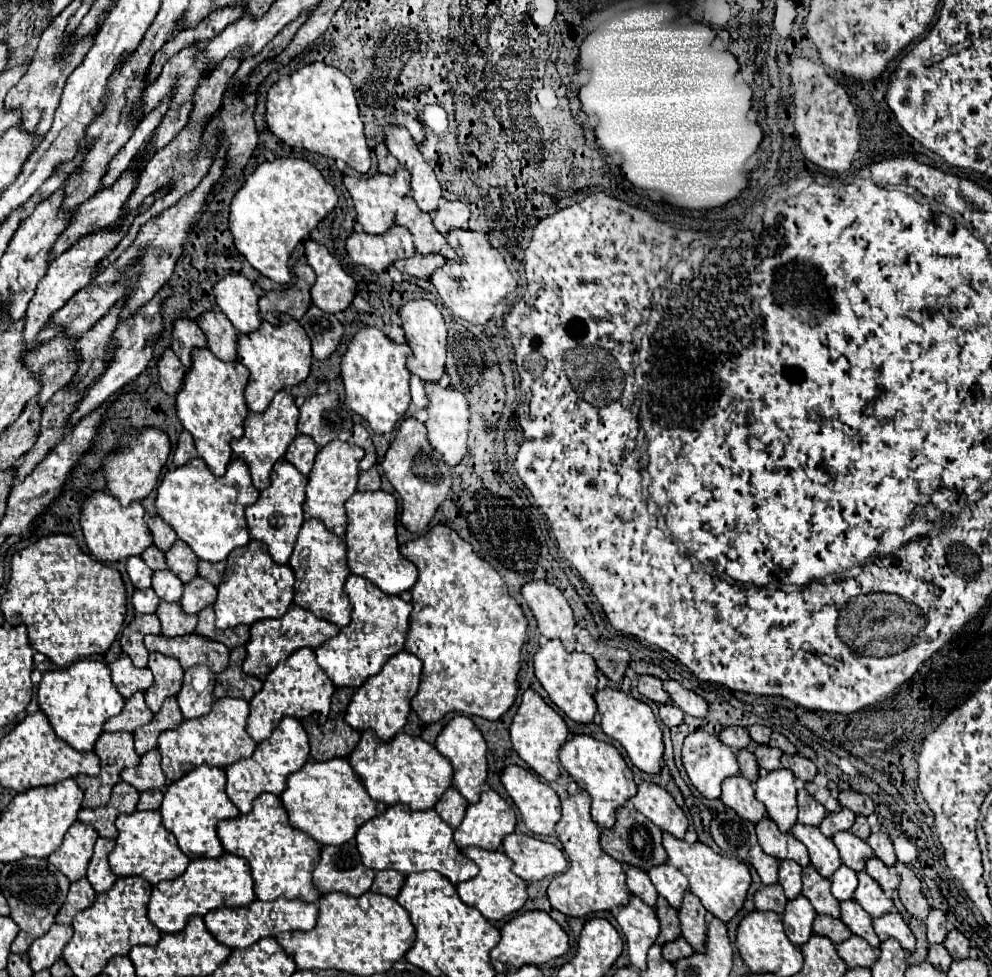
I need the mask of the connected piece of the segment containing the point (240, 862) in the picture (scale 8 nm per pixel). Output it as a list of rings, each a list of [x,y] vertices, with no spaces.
[[[226,852],[220,858],[196,858],[188,864],[182,876],[158,882],[150,896],[148,918],[162,932],[180,932],[190,916],[206,916],[214,908],[246,906],[254,900],[254,880],[248,862],[240,856]]]

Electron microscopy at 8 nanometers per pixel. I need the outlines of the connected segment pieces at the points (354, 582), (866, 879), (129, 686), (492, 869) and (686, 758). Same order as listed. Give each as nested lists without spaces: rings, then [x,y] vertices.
[[[350,576],[346,580],[344,592],[350,596],[354,606],[352,622],[340,630],[338,636],[316,648],[316,658],[320,668],[330,676],[334,686],[362,686],[370,676],[376,676],[386,660],[404,650],[404,640],[410,624],[412,606],[400,596],[388,596],[380,592],[370,580],[362,576]]]
[[[860,872],[858,878],[860,878],[860,884],[858,884],[858,888],[856,888],[854,898],[856,898],[856,902],[858,902],[872,918],[880,918],[880,916],[884,916],[884,914],[888,914],[888,912],[894,910],[892,900],[884,896],[882,888],[880,888],[876,882],[872,882],[870,876],[866,876],[864,872]]]
[[[122,654],[116,662],[110,664],[110,672],[112,682],[124,698],[130,698],[138,690],[146,692],[154,684],[152,672],[148,668],[136,668],[126,654]]]
[[[476,846],[464,848],[462,852],[470,860],[474,860],[478,864],[478,868],[480,868],[480,872],[478,872],[476,878],[466,880],[466,882],[460,882],[456,886],[458,888],[458,894],[460,894],[460,898],[462,898],[464,904],[468,904],[472,908],[478,908],[488,920],[502,920],[504,916],[522,910],[522,906],[528,900],[526,882],[512,872],[512,860],[504,852],[500,852],[500,850],[488,852],[488,850],[476,848]]]
[[[694,732],[688,734],[682,746],[682,766],[690,778],[690,782],[694,784],[694,788],[708,800],[716,800],[720,798],[720,786],[728,776],[738,776],[738,762],[736,762],[736,752],[732,748],[728,748],[726,744],[720,742],[718,736],[708,734],[708,732]]]

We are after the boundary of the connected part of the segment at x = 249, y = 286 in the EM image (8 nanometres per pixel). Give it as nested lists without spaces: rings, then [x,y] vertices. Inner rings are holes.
[[[230,274],[224,280],[220,280],[214,288],[214,296],[218,308],[228,316],[228,320],[240,334],[254,332],[260,326],[260,294],[254,288],[254,284],[242,274]]]

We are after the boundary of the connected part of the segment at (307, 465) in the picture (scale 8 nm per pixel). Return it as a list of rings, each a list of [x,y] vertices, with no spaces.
[[[298,434],[296,440],[290,444],[290,448],[288,448],[284,458],[290,464],[294,464],[302,474],[310,474],[316,454],[318,454],[318,446],[314,444],[314,440],[310,436]]]

